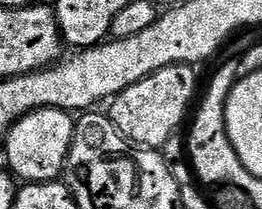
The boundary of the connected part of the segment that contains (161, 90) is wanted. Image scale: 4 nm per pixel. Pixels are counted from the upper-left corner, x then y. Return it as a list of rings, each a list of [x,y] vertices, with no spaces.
[[[191,65],[162,67],[160,71],[154,71],[154,75],[126,87],[126,91],[111,98],[110,116],[114,127],[118,127],[120,136],[125,141],[131,141],[133,145],[157,151],[163,150],[165,148],[163,145],[175,135],[176,128],[184,121],[184,116],[186,121],[193,108],[194,98],[197,96],[196,72],[197,70]]]

